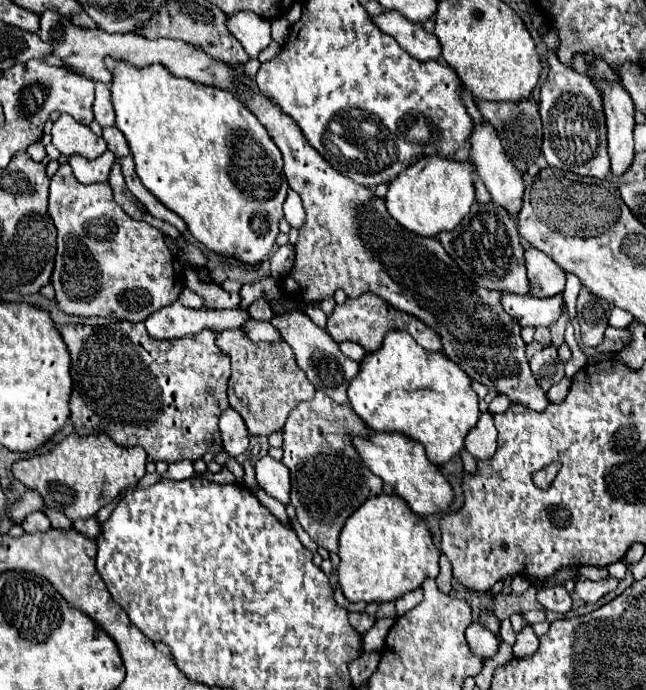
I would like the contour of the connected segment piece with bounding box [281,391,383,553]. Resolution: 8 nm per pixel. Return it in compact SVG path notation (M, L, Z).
M317 391L311 401L303 401L301 405L297 405L291 411L291 415L285 423L285 429L283 429L285 443L283 443L281 461L291 471L291 505L297 511L297 521L307 531L307 535L313 541L317 541L319 547L325 547L331 553L337 553L337 549L339 549L339 533L341 533L345 521L349 519L349 515L355 509L359 509L369 497L379 495L381 487L383 487L383 481L369 471L369 467L363 463L357 449L353 447L351 439L355 435L359 435L359 437L369 435L369 429L367 429L367 425L363 425L361 417L351 409L351 405L335 403L331 397L327 397L321 391Z

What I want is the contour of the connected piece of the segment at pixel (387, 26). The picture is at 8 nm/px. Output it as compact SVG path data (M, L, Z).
M387 9L377 17L371 17L371 21L387 35L391 35L401 49L405 49L411 57L419 61L437 59L441 55L441 45L435 35L427 33L419 23L413 23L405 19L399 11Z

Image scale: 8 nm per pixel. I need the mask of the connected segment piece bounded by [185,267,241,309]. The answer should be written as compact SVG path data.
M191 267L185 269L185 285L193 289L197 295L201 295L205 301L205 307L209 309L235 309L241 303L241 297L237 293L227 293L217 283L199 281L197 273Z

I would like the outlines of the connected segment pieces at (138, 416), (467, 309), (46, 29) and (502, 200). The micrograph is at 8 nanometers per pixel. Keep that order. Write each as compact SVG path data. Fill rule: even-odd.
M117 321L103 327L67 325L61 329L63 341L71 353L71 421L77 435L105 433L121 447L141 445L153 461L175 463L199 459L205 453L223 451L217 421L229 407L227 381L231 377L229 357L215 345L213 331L201 331L191 337L159 341L149 337L143 323Z
M245 77L235 87L237 97L245 103L245 107L261 121L261 125L269 131L273 143L283 153L285 161L285 177L289 181L289 187L295 189L305 205L305 223L299 229L297 239L297 255L293 269L281 279L281 287L285 293L293 295L295 299L307 301L307 303L321 303L327 297L333 297L337 289L343 289L347 297L359 297L363 293L375 293L383 297L387 303L391 303L395 309L405 311L409 315L419 317L425 325L433 327L443 343L443 353L455 361L471 379L483 383L489 389L495 389L501 395L507 395L511 403L525 405L531 411L541 413L549 399L539 389L537 381L533 379L529 371L529 363L525 357L525 343L519 335L521 327L519 323L505 313L501 305L501 297L505 291L489 291L485 287L479 287L473 283L447 255L447 251L441 247L439 239L435 237L419 237L407 229L403 229L385 207L385 199L377 197L369 187L363 187L339 171L335 171L305 139L299 125L283 113L269 97L265 97L253 79Z
M45 11L41 15L41 29L39 37L53 45L53 55L61 57L67 65L75 67L79 73L85 77L111 83L111 71L105 65L105 57L111 57L115 61L127 61L133 67L147 67L147 65L163 65L167 67L175 77L185 77L195 83L205 83L205 85L217 85L223 89L235 87L235 83L241 79L241 75L227 67L227 63L209 59L205 53L199 53L199 49L191 49L191 45L183 45L183 41L175 39L155 39L147 41L145 37L139 37L135 33L107 33L103 29L83 29L71 23L71 19L55 13L55 11Z
M483 121L481 125L475 125L473 133L469 137L469 143L471 143L471 153L469 153L471 155L471 163L475 165L479 177L483 179L485 187L489 189L493 201L499 203L499 205L503 205L503 207L507 207L509 213L515 215L519 211L525 185L523 185L521 173L515 169L515 165L511 165L509 157L505 155L505 149L501 147L501 141L497 137L495 127L489 121Z

